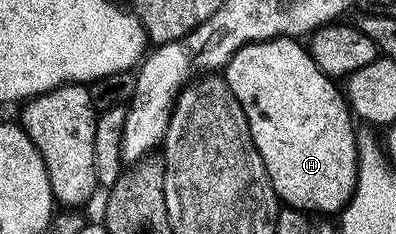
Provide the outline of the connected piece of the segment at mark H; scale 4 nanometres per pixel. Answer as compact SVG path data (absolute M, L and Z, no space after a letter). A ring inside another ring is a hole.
M279 37L249 44L239 49L232 56L229 63L224 67L223 77L229 84L230 90L237 96L237 100L249 120L250 134L253 136L255 147L261 152L262 162L265 164L266 172L270 178L270 183L273 184L276 197L290 209L304 211L311 216L314 216L314 214L323 214L319 216L331 216L327 214L338 215L343 207L347 205L347 201L353 196L355 185L357 184L359 144L357 141L357 129L355 130L354 126L356 123L353 121L351 107L347 104L344 91L340 87L339 90L335 87L338 86L336 79L331 78L325 72L321 72L321 68L317 68L317 64L313 61L310 51L300 44L301 42L294 37Z

